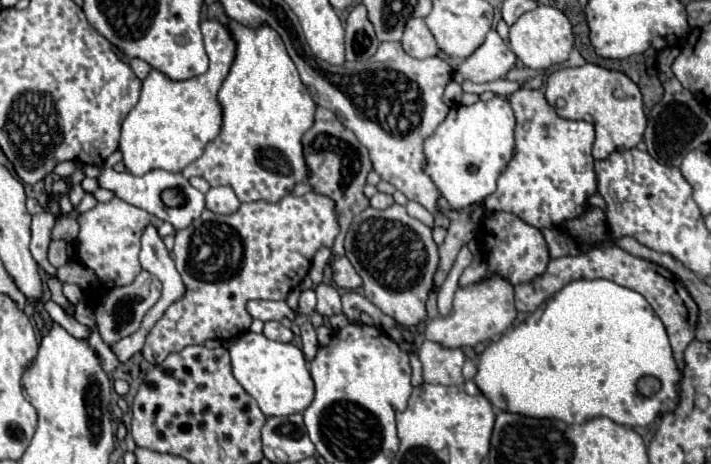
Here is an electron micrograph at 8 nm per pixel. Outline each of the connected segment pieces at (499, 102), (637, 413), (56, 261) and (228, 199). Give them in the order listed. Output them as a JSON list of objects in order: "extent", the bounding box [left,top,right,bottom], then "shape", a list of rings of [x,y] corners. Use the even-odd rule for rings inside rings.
[{"extent":[423,96,515,210],"shape":[[[495,96],[487,102],[479,100],[471,106],[457,104],[449,108],[447,118],[425,138],[423,172],[427,172],[451,208],[461,210],[471,204],[481,204],[495,192],[497,176],[513,156],[513,128],[515,116],[509,102]]]},{"extent":[475,280,683,428],"shape":[[[575,280],[575,282],[567,284],[563,290],[559,290],[555,296],[551,296],[547,302],[543,302],[525,322],[521,322],[517,328],[509,330],[497,344],[491,342],[485,348],[485,352],[479,356],[479,370],[477,370],[475,382],[477,382],[479,390],[483,392],[483,396],[487,396],[491,400],[491,404],[497,408],[497,412],[503,410],[503,412],[515,412],[515,414],[523,414],[523,416],[531,416],[531,418],[557,418],[567,424],[583,424],[591,418],[605,416],[621,426],[635,428],[635,426],[649,426],[659,416],[663,416],[667,412],[675,412],[675,408],[679,404],[679,384],[683,382],[683,372],[675,364],[663,322],[659,320],[659,316],[653,312],[653,308],[641,294],[637,294],[635,290],[629,290],[625,286],[619,286],[611,280]],[[643,376],[655,376],[661,382],[661,390],[651,398],[645,398],[637,392],[637,380]]]},{"extent":[49,240,67,268],"shape":[[[51,240],[49,244],[49,262],[59,268],[67,262],[67,242],[65,240]]]},{"extent":[205,186,241,214],"shape":[[[215,186],[205,196],[207,196],[207,208],[215,214],[233,214],[241,204],[231,186]]]}]

